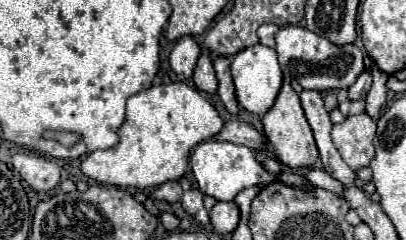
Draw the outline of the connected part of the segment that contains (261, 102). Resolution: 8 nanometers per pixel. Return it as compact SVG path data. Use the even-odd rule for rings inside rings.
M263 44L249 46L249 48L241 50L231 60L231 74L233 74L239 104L245 110L263 116L273 106L273 102L275 102L275 98L277 98L277 94L281 90L281 82L283 82L283 72L281 72L279 62L277 62L277 52L273 48L263 46Z

